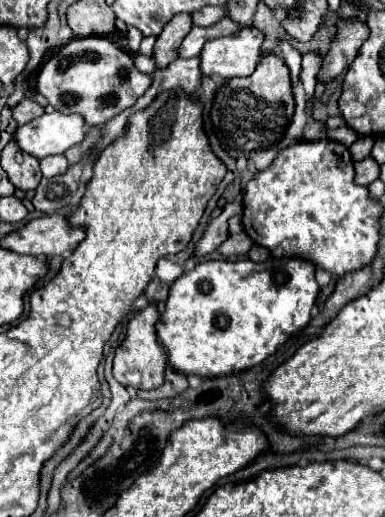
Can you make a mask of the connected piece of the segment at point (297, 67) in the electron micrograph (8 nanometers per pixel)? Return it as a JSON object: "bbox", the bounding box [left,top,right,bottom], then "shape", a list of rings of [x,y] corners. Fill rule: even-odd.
{"bbox":[277,40,301,84],"shape":[[[279,40],[277,48],[279,48],[277,52],[283,56],[283,60],[287,62],[287,66],[289,66],[289,70],[291,70],[291,80],[293,80],[293,84],[297,84],[299,72],[301,72],[301,54],[291,46],[289,40]]]}

